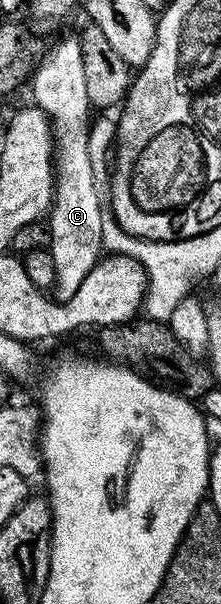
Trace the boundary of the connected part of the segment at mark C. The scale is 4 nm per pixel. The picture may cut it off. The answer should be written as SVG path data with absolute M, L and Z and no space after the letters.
M78 37L62 39L41 59L34 70L32 86L33 103L50 119L55 146L54 202L48 214L50 226L50 253L55 259L56 282L52 289L58 302L70 300L78 291L88 272L94 269L103 255L101 189L94 184L88 156L88 136L92 118L92 105L85 85L83 55Z

